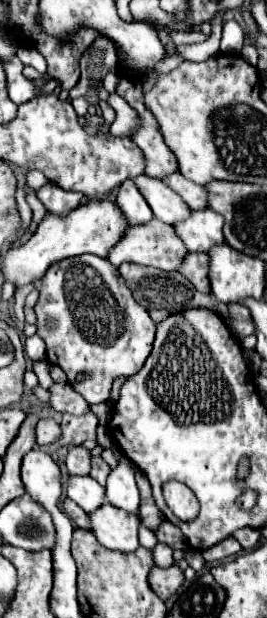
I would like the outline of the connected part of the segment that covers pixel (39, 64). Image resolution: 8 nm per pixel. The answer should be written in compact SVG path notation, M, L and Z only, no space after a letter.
M20 47L18 49L18 59L24 65L30 65L36 71L40 71L42 75L46 75L46 59L42 57L42 53L36 47Z

